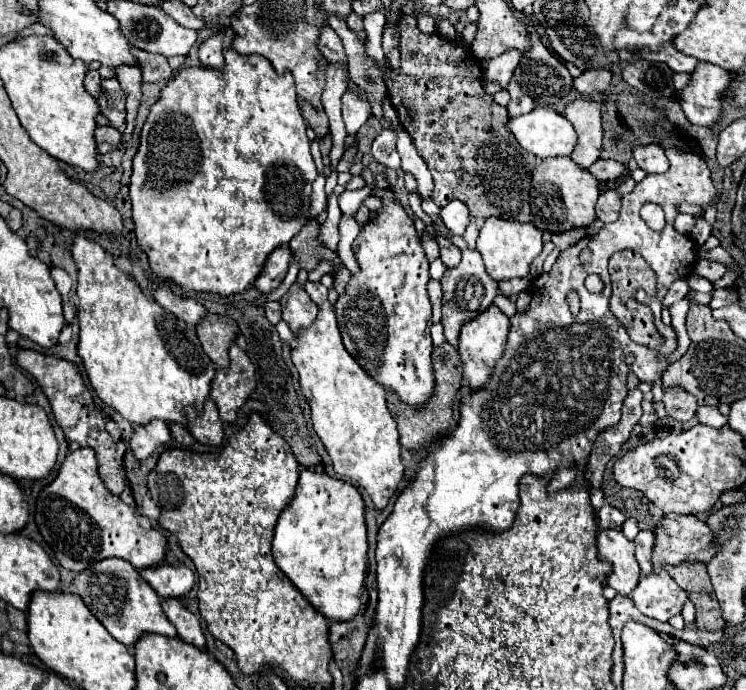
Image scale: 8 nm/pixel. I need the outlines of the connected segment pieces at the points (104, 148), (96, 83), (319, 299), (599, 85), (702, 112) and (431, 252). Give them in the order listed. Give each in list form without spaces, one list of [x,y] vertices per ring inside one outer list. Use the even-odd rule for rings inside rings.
[[[98,126],[96,136],[94,136],[94,140],[98,142],[98,152],[100,154],[106,154],[106,152],[114,150],[120,144],[120,138],[122,138],[122,134],[112,126]]]
[[[88,68],[88,72],[86,72],[86,78],[84,78],[84,88],[94,96],[94,98],[98,98],[100,96],[100,76],[98,76],[98,70],[90,70]]]
[[[306,282],[304,284],[304,290],[308,292],[308,296],[316,302],[316,304],[322,304],[326,298],[328,298],[328,290],[320,284],[320,282]]]
[[[600,66],[600,68],[590,68],[584,70],[578,78],[574,78],[574,88],[584,94],[584,96],[594,96],[594,94],[602,94],[612,80],[612,72],[608,66]]]
[[[698,62],[698,68],[690,74],[688,86],[680,92],[680,108],[684,116],[698,126],[712,126],[722,110],[722,90],[730,80],[730,72]]]
[[[424,230],[424,234],[422,234],[422,246],[424,246],[424,252],[426,252],[428,260],[434,260],[434,258],[440,256],[440,248],[438,248],[436,240],[430,236],[428,230]]]

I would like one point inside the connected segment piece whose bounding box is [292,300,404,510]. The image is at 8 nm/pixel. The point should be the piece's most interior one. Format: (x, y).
(349, 411)

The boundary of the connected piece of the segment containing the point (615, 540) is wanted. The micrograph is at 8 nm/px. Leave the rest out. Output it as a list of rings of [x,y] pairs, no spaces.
[[[600,530],[598,556],[614,566],[608,576],[608,586],[614,588],[616,594],[628,596],[640,580],[640,566],[634,558],[634,542],[630,542],[620,530]]]

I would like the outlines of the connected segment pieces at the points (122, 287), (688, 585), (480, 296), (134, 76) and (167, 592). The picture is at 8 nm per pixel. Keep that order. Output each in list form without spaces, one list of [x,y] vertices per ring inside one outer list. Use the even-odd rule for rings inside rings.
[[[84,234],[74,236],[74,244],[70,248],[72,260],[78,266],[78,322],[80,322],[80,340],[78,340],[78,356],[86,368],[88,380],[98,394],[98,398],[114,408],[120,416],[128,418],[134,426],[146,424],[152,418],[162,418],[164,422],[186,424],[184,408],[196,406],[202,410],[204,400],[210,394],[210,382],[214,378],[216,366],[204,354],[196,330],[188,326],[184,320],[176,318],[168,310],[164,310],[158,302],[150,300],[132,276],[124,274],[116,268],[112,254],[108,254],[100,244],[88,240]]]
[[[704,562],[666,566],[666,572],[688,594],[696,606],[696,626],[700,630],[720,630],[720,606],[714,596]]]
[[[448,234],[448,238],[454,242],[454,246],[458,246],[458,250],[462,252],[462,260],[458,266],[454,268],[448,268],[444,272],[444,276],[440,278],[440,284],[442,284],[442,326],[444,326],[444,334],[446,334],[446,340],[456,346],[458,344],[458,332],[462,328],[462,324],[466,320],[472,320],[474,316],[478,316],[480,312],[484,312],[492,300],[496,298],[496,290],[498,290],[498,282],[492,280],[488,274],[486,274],[486,268],[482,264],[482,258],[476,250],[468,248],[468,244],[464,242],[462,236],[452,236]]]
[[[122,66],[122,68],[116,68],[116,78],[118,78],[122,90],[126,92],[126,130],[124,130],[124,138],[130,144],[134,122],[136,122],[136,110],[138,110],[138,104],[140,104],[140,98],[142,98],[142,92],[140,92],[140,88],[142,88],[142,72],[140,72],[138,66]]]
[[[160,564],[142,568],[140,576],[156,590],[160,598],[182,598],[194,586],[194,574],[184,564]]]

